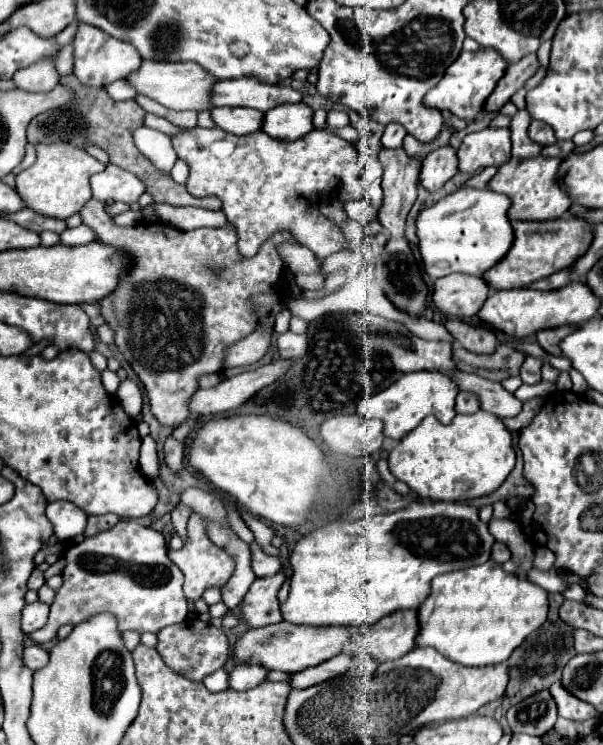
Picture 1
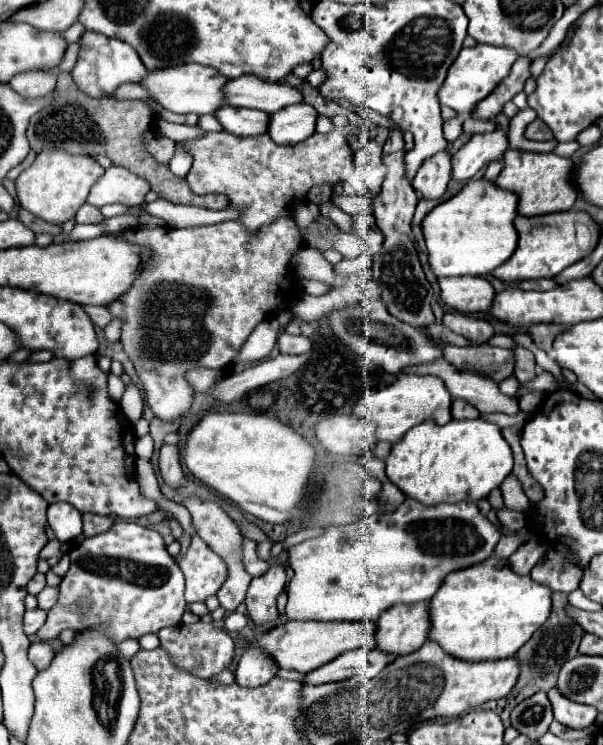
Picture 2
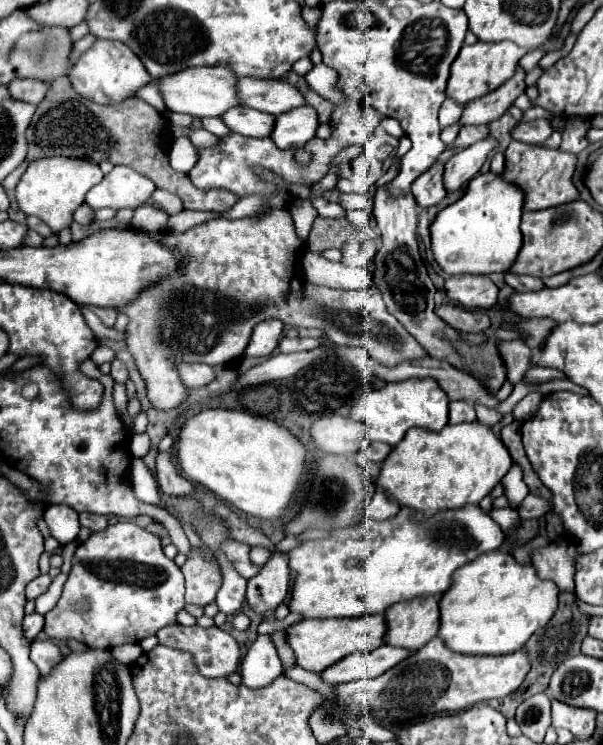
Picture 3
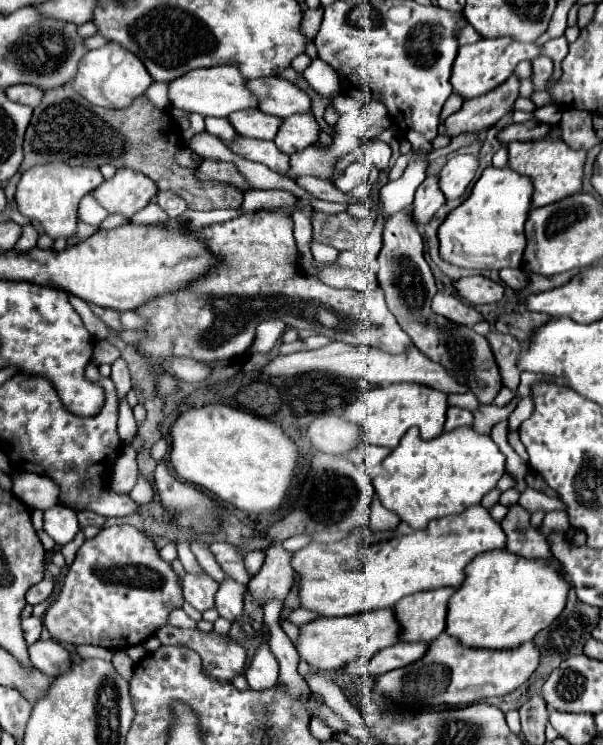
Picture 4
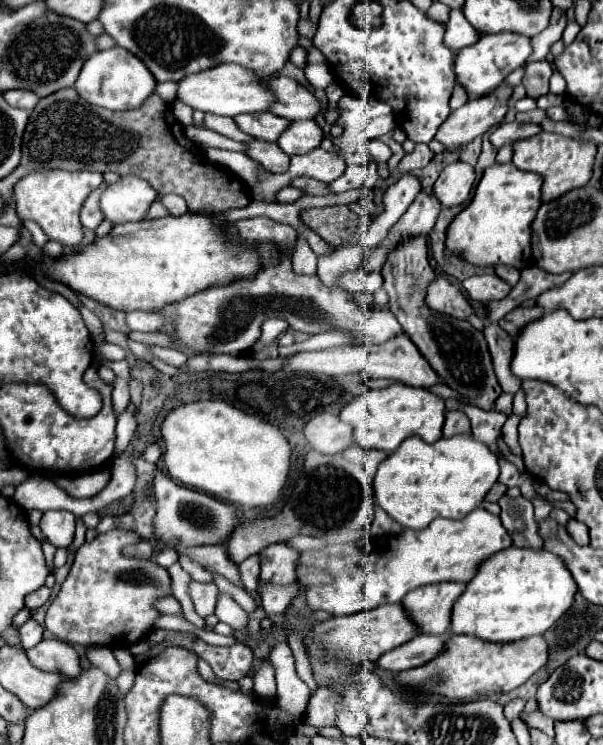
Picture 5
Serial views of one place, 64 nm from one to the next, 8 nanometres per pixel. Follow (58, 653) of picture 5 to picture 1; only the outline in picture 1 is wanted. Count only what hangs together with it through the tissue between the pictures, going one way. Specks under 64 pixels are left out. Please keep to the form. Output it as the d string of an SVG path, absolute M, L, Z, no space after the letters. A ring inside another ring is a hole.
M28 644L24 648L24 662L32 670L44 668L48 664L48 658L50 658L50 654L42 646L38 646L38 644Z

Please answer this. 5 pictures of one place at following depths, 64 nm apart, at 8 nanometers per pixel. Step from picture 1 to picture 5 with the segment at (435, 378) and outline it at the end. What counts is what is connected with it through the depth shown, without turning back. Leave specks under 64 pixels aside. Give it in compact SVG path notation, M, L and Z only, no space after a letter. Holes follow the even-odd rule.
M392 384L382 390L368 390L358 396L354 402L346 404L340 412L340 418L354 426L356 444L364 450L382 450L394 452L404 438L420 436L424 442L432 444L442 438L444 424L444 400L426 388L414 388L404 384Z

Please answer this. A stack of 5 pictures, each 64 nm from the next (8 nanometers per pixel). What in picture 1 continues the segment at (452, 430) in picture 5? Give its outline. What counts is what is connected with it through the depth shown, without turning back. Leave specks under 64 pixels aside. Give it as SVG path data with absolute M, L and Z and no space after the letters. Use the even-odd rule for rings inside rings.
M460 392L460 394L456 396L456 406L454 406L454 410L456 410L458 414L474 414L476 410L480 410L480 406L478 406L478 400L476 400L474 394Z

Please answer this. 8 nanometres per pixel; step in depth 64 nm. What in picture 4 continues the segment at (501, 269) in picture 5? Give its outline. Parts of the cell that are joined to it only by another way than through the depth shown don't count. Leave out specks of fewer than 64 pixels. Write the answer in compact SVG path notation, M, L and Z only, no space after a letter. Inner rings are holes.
M502 270L500 272L500 280L506 284L506 286L510 286L512 290L522 290L524 286L526 286L526 276L524 276L524 272L522 270Z

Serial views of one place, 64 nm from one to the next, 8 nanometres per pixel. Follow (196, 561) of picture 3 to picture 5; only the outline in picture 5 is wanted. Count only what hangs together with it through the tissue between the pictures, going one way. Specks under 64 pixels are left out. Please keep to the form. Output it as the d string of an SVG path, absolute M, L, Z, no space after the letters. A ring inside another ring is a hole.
M190 582L190 598L196 606L198 616L206 618L214 614L216 608L216 598L218 598L218 588L216 584L200 584L200 582Z

